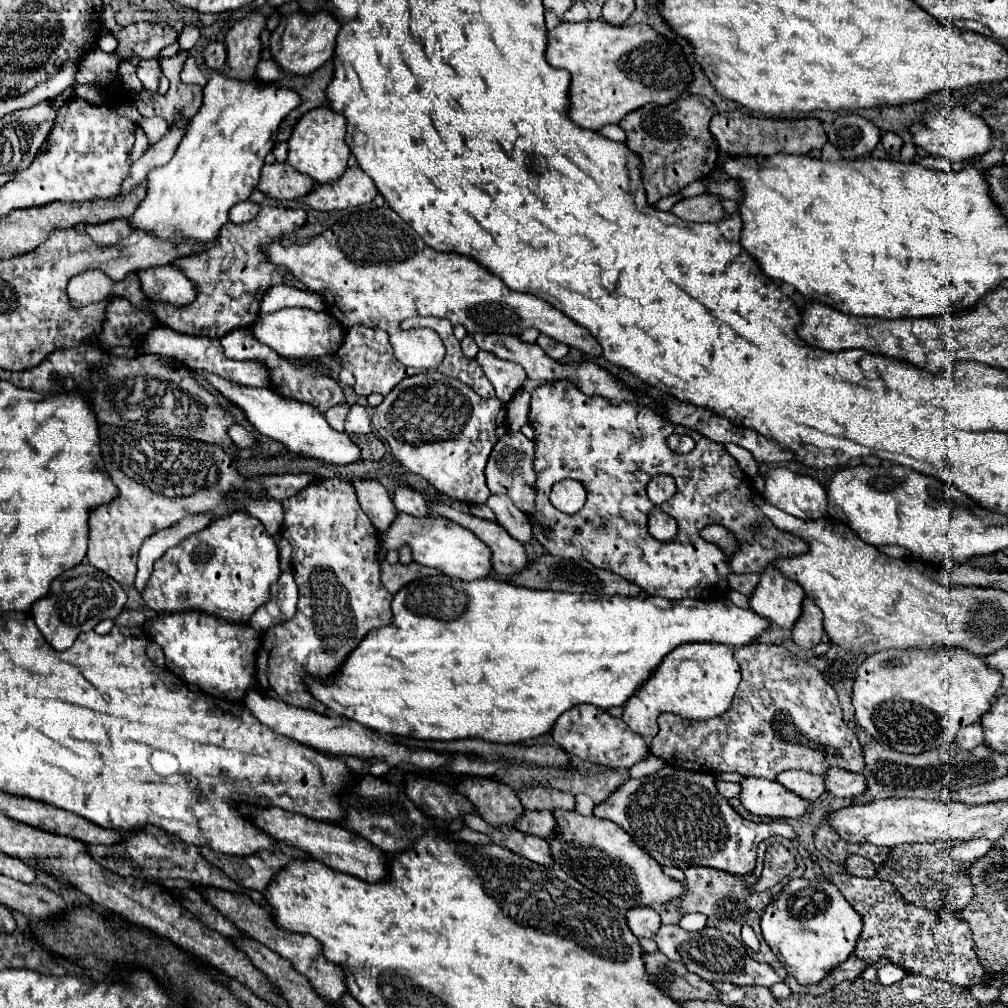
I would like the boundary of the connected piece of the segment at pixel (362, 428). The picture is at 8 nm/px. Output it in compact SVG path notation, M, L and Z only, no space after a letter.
M353 404L349 408L349 414L345 418L345 432L347 434L369 434L371 432L371 420L363 406Z

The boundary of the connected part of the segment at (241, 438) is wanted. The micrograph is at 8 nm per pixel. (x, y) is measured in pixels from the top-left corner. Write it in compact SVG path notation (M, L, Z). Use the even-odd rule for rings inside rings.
M233 424L227 432L229 432L229 438L233 440L233 444L237 444L239 448L249 448L255 442L255 438L243 426L239 426L239 424Z

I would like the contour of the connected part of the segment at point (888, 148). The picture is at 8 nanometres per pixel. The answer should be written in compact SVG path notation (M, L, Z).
M885 132L885 134L881 134L881 144L883 144L885 152L887 152L889 156L893 156L893 154L897 154L897 152L901 150L903 140L901 140L901 136L895 134L895 132Z

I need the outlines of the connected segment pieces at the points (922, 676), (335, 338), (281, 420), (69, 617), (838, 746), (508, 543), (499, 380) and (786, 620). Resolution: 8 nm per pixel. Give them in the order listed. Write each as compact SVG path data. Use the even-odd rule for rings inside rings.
M891 648L869 656L857 670L853 704L857 724L897 752L921 754L955 740L963 726L977 724L1001 688L1001 672L961 648Z
M285 308L273 314L259 314L257 322L249 330L261 344L267 344L277 354L285 358L297 358L297 360L335 354L345 334L345 328L337 320L333 320L331 314L313 312L309 308Z
M199 372L199 374L215 390L219 390L231 404L235 404L259 434L281 442L291 452L307 456L307 458L315 458L315 460L327 462L327 464L335 464L335 466L353 464L353 462L363 460L361 450L351 442L351 438L345 432L333 432L329 428L325 416L321 412L317 412L313 406L297 404L297 400L281 400L277 396L277 392L273 392L271 388L239 386L239 384L233 384L231 380L225 380L215 374L207 374L207 372Z
M83 560L81 564L69 568L51 582L49 594L33 604L31 614L45 640L49 640L53 648L65 650L73 644L79 632L93 630L101 620L117 618L125 602L127 602L127 594L123 586Z
M745 644L735 650L735 658L741 666L741 684L735 692L735 698L729 710L717 718L709 720L685 720L677 714L665 712L657 718L659 734L651 742L651 754L661 758L665 764L721 774L721 772L739 772L743 776L761 776L775 780L775 776L789 768L799 768L815 774L825 774L831 768L843 768L849 772L863 772L865 760L863 750L853 734L853 730L843 722L843 710L837 700L837 692L827 684L827 680L811 664L799 660L783 646L775 644Z
M433 502L433 510L439 516L445 516L469 528L475 536L479 536L493 550L493 568L499 578L509 580L511 576L517 576L519 572L527 568L529 556L525 552L525 546L519 540L515 540L497 520L485 520L473 514L463 514L447 504L435 504L435 502Z
M479 350L477 362L481 364L489 382L493 384L497 398L503 402L509 402L515 396L515 392L521 390L521 386L527 378L525 370L519 364L509 362L509 360L501 360L485 350Z
M769 564L761 572L761 584L757 586L757 592L751 596L751 608L771 624L783 630L793 630L803 614L803 600L803 588L777 574Z

